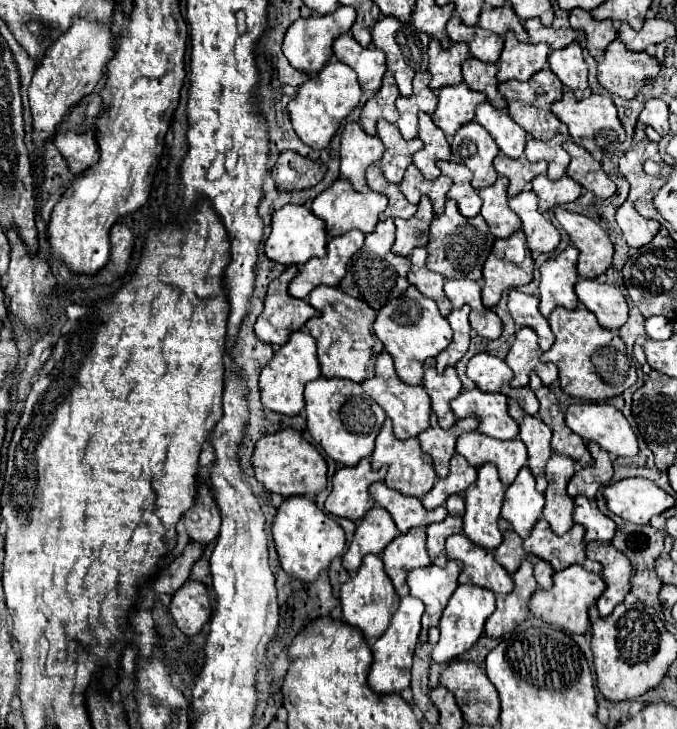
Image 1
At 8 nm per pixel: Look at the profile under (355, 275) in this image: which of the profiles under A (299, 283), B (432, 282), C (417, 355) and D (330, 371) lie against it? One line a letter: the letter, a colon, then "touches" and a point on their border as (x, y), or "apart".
A: touches (350, 259)
B: touches (408, 271)
C: touches (394, 298)
D: touches (356, 298)

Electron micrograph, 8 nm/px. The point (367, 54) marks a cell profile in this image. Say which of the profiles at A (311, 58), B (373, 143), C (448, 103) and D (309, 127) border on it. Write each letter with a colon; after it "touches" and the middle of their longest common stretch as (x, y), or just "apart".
A: touches (335, 40)
B: apart
C: apart
D: touches (352, 70)

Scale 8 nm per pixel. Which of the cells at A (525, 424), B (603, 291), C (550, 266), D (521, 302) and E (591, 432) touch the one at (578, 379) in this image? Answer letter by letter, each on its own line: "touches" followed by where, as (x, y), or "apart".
A: apart
B: touches (596, 317)
C: touches (564, 308)
D: touches (553, 333)
E: touches (591, 401)

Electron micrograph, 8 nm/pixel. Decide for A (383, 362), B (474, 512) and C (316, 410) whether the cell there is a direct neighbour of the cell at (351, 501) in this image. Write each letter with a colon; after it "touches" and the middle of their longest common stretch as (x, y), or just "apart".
A: apart
B: apart
C: touches (357, 462)

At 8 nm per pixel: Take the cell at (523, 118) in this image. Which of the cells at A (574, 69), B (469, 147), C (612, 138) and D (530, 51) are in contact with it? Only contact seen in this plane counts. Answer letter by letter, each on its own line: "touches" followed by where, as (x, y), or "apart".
A: touches (556, 77)
B: apart
C: touches (553, 104)
D: touches (525, 80)

